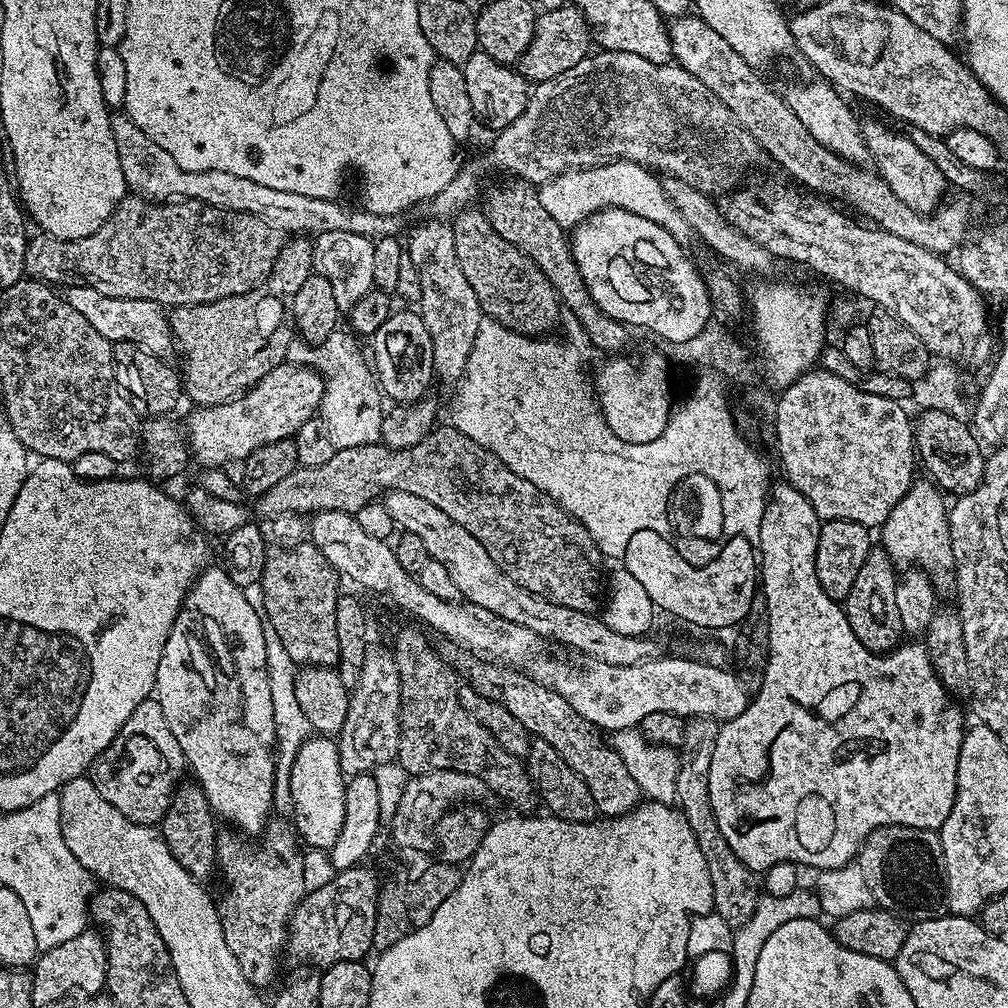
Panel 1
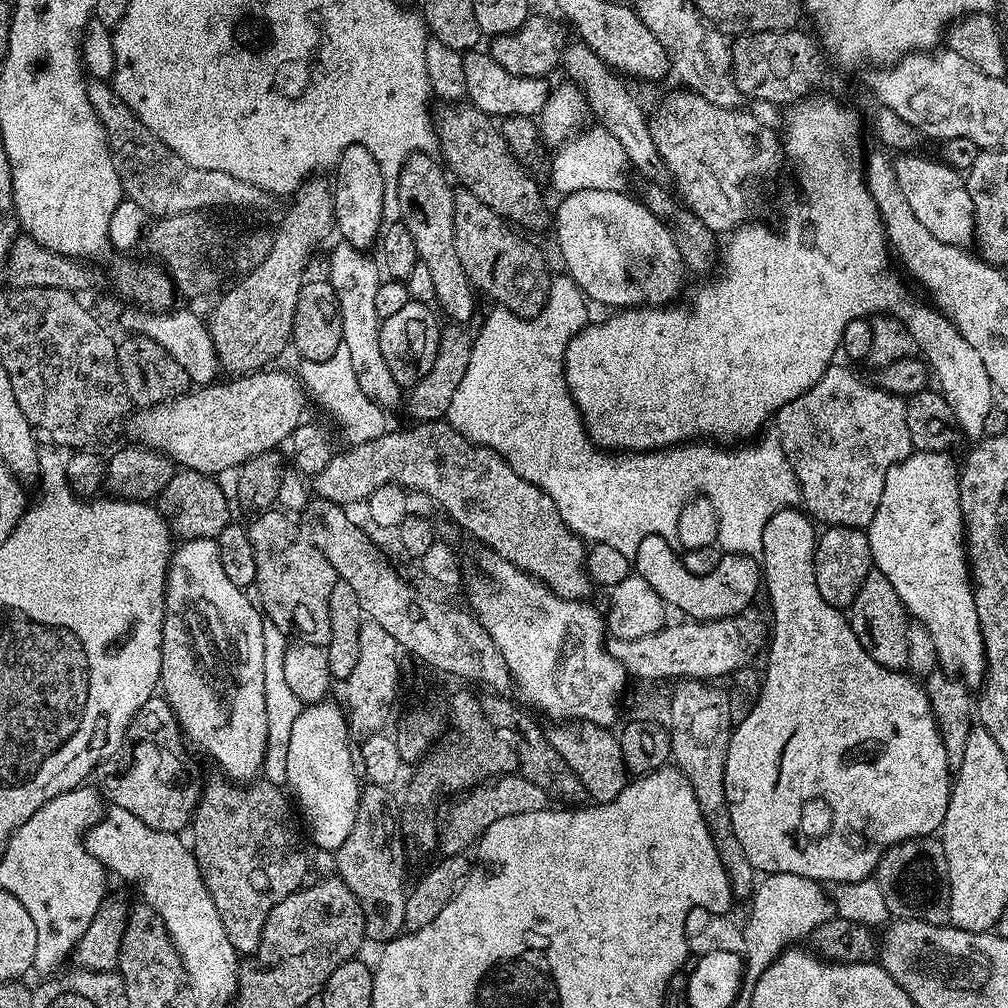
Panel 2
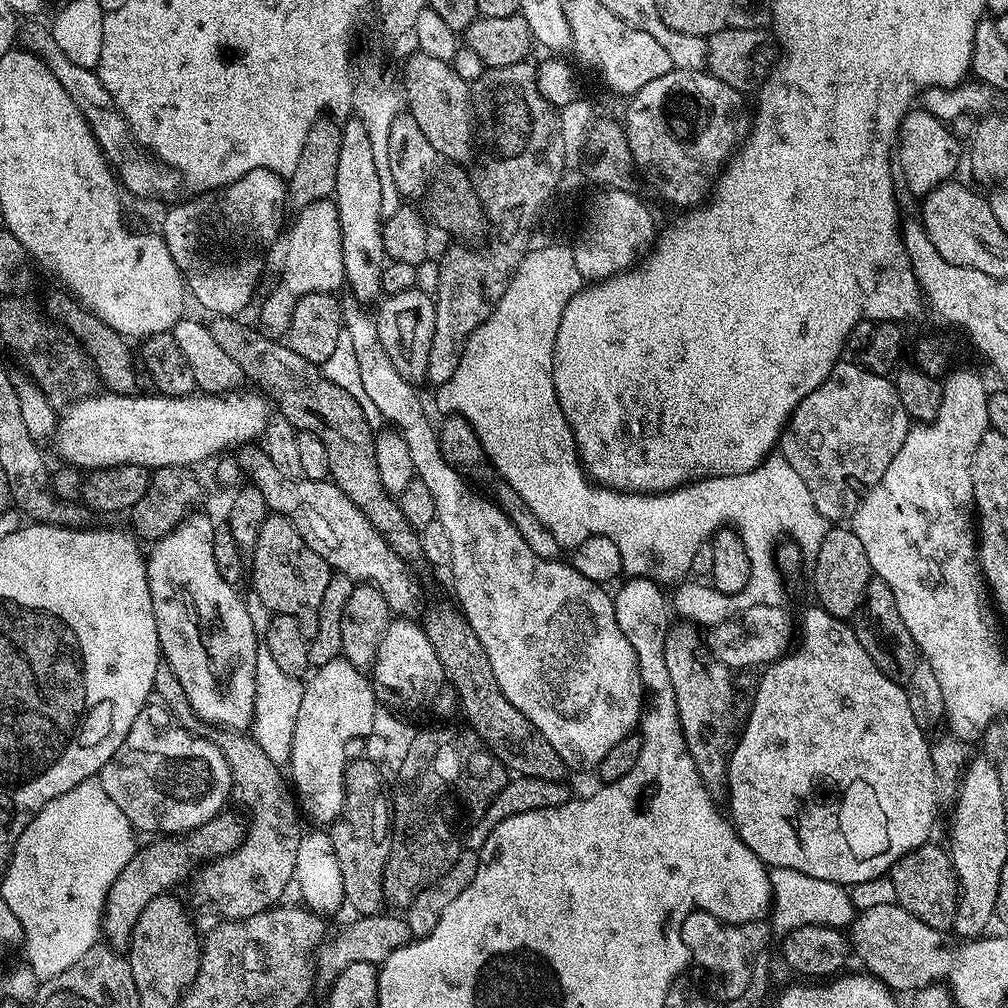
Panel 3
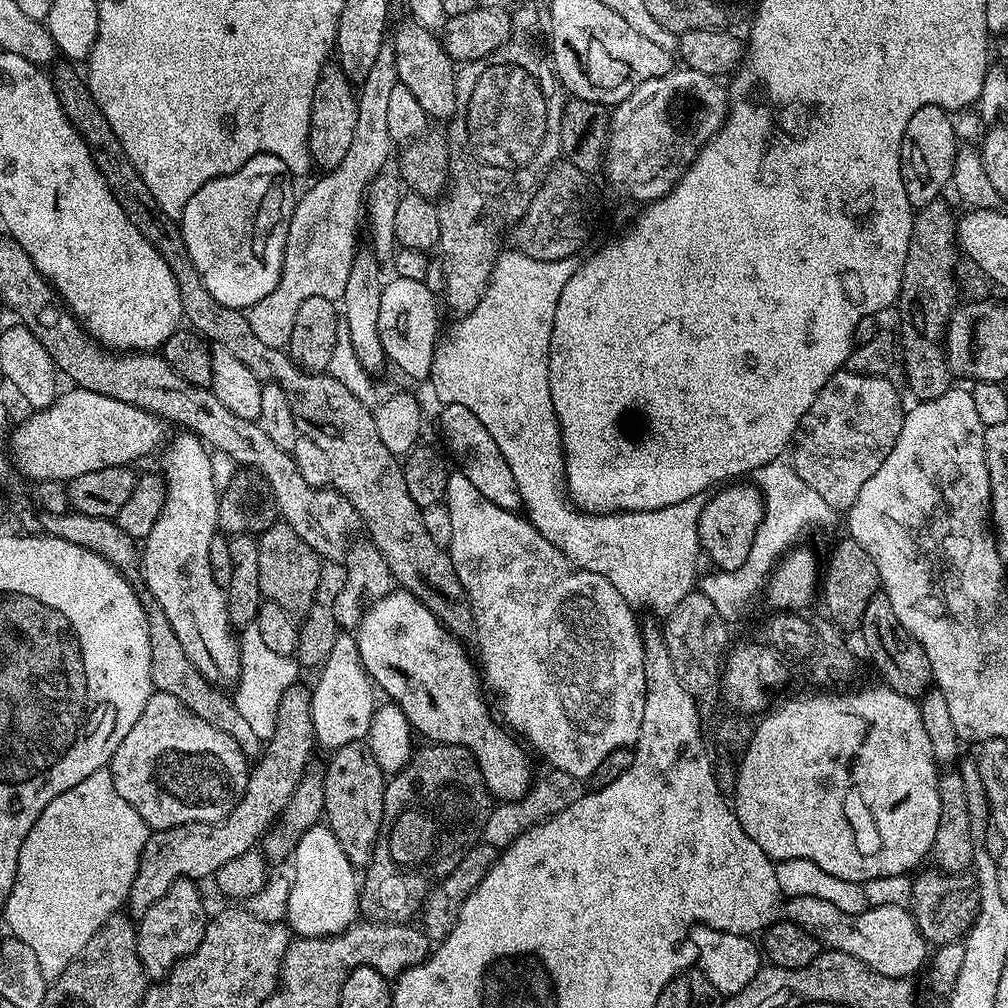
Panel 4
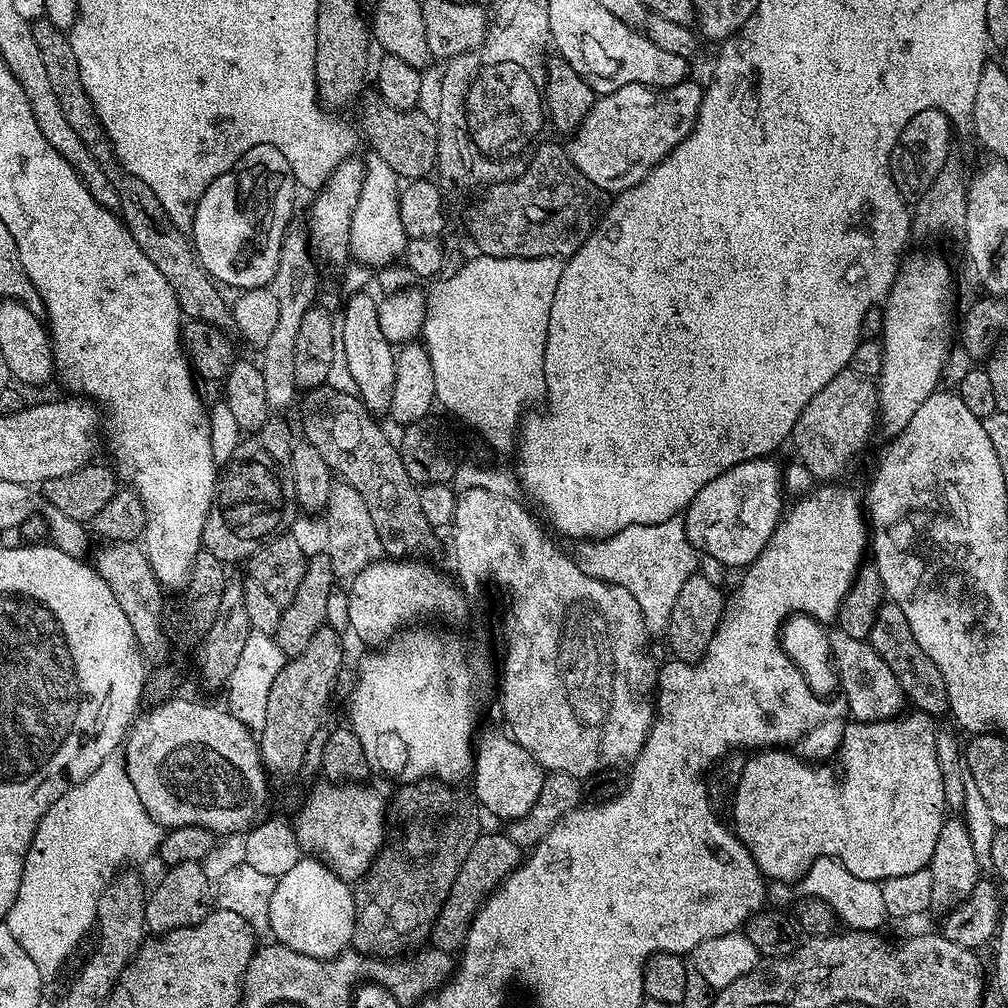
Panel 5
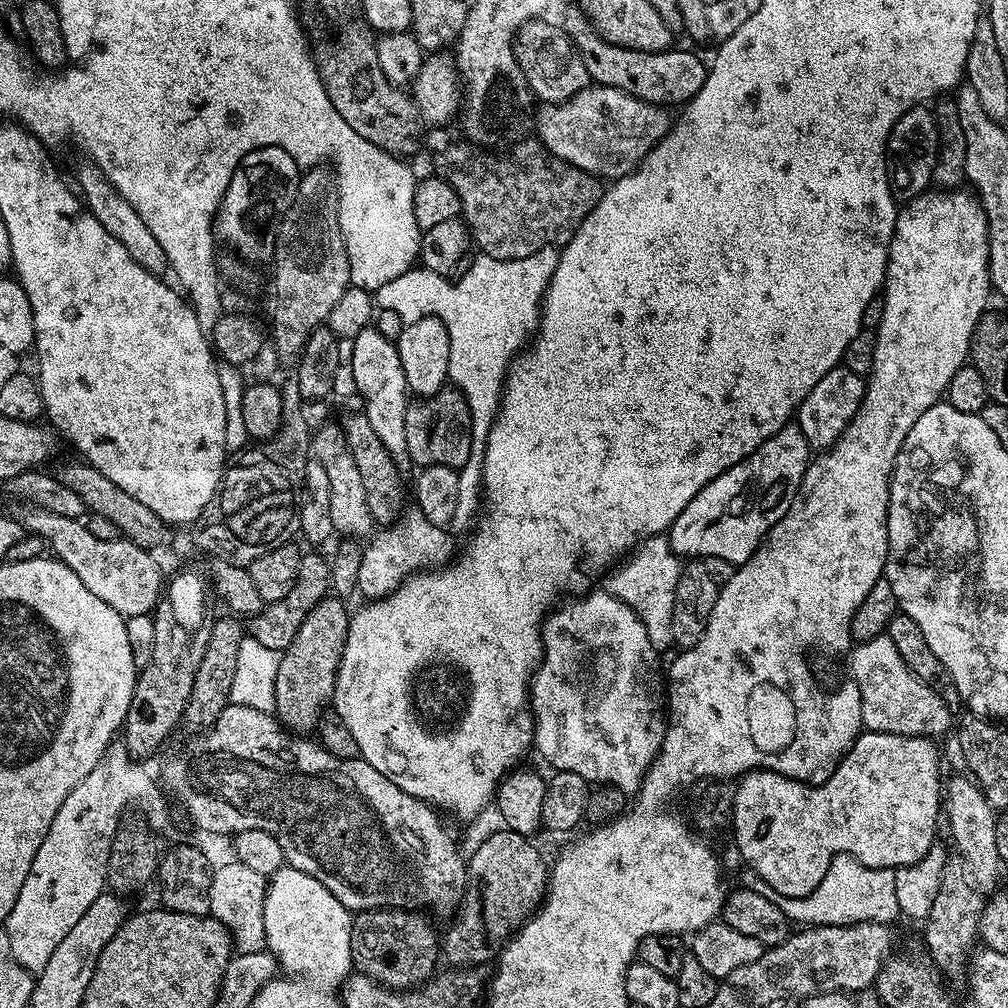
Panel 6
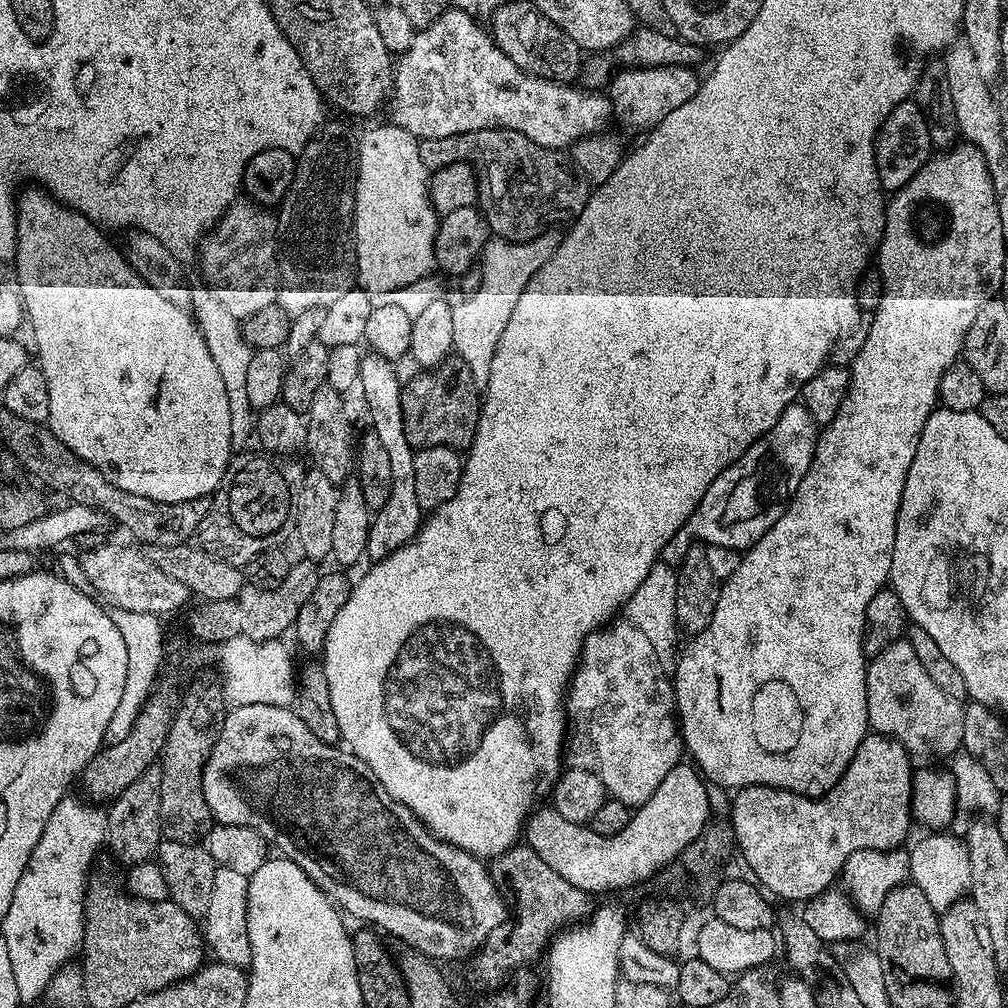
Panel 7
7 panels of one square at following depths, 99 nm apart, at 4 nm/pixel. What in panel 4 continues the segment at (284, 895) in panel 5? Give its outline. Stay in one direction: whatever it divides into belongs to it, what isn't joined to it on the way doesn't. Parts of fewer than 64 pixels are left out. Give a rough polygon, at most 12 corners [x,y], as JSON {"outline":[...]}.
{"outline":[[327,823],[300,835],[287,927],[336,936],[357,923],[358,872]]}

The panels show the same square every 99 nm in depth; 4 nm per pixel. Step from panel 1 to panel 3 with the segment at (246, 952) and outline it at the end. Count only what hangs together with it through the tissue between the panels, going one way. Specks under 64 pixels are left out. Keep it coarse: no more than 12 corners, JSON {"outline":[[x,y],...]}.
{"outline":[[169,664],[159,703],[214,742],[248,811],[244,841],[203,869],[224,920],[277,907],[295,877],[298,801],[247,731],[200,719]]}

